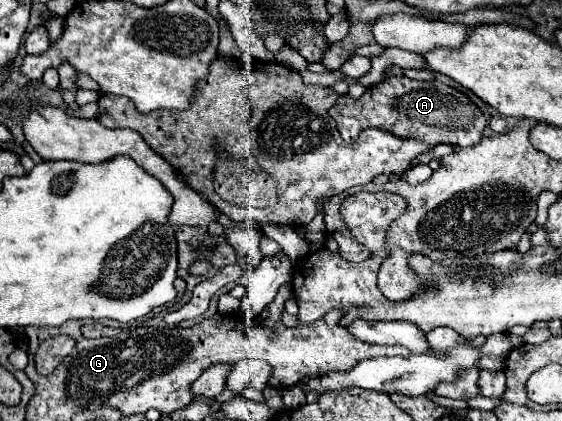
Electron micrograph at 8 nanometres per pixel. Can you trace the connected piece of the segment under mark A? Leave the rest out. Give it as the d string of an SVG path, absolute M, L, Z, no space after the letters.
M396 76L370 86L358 100L352 100L350 96L340 96L330 114L336 120L344 142L354 142L358 138L358 132L366 128L380 128L398 138L422 140L430 146L474 146L482 140L482 132L486 128L484 114L464 92L440 80L418 82Z

